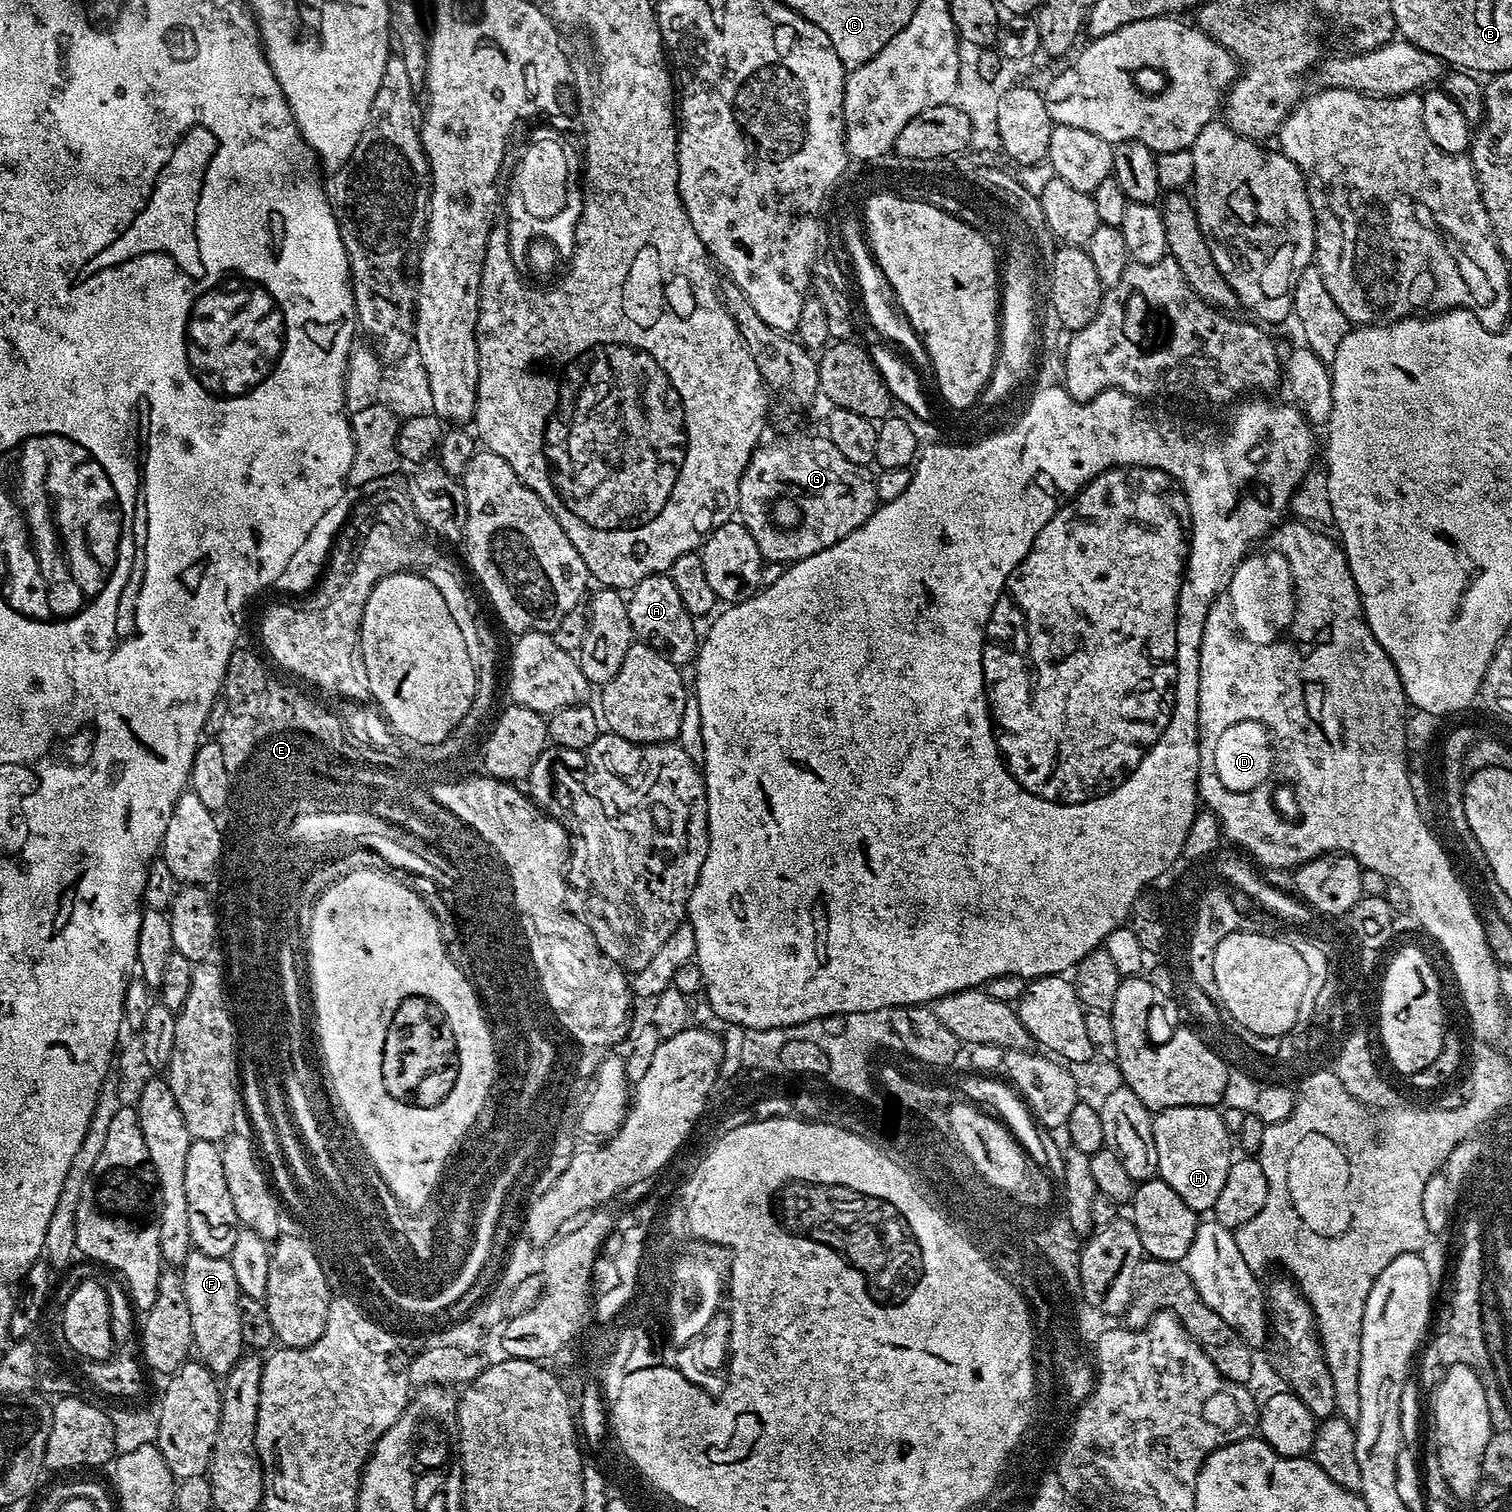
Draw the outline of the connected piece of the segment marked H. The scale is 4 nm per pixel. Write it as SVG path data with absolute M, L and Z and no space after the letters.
M1178 1106L1177 1108L1162 1108L1152 1116L1153 1136L1155 1149L1158 1152L1158 1176L1165 1180L1190 1206L1193 1212L1203 1214L1211 1213L1218 1202L1218 1194L1222 1194L1222 1185L1226 1183L1226 1174L1230 1170L1234 1153L1233 1137L1226 1130L1226 1122L1222 1122L1220 1112L1215 1107L1199 1108L1198 1106Z

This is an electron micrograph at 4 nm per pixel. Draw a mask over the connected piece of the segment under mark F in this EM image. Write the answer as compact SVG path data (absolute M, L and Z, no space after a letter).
M194 1250L182 1265L180 1281L186 1290L186 1302L190 1305L190 1330L195 1355L213 1376L223 1378L246 1352L242 1342L241 1292L231 1262L223 1256Z

